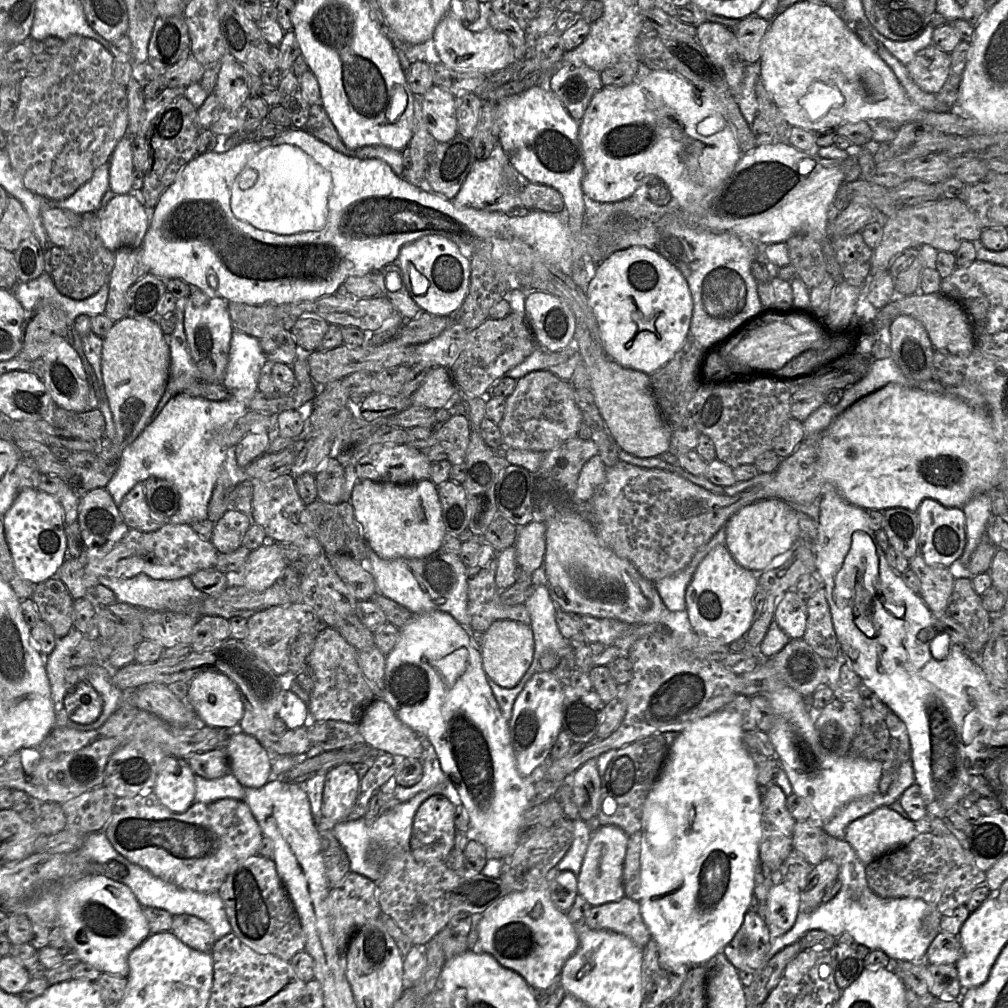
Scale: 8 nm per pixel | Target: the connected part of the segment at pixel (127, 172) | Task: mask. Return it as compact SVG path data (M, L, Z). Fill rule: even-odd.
M129 130L116 145L109 159L109 184L115 194L127 194L132 191L133 156Z

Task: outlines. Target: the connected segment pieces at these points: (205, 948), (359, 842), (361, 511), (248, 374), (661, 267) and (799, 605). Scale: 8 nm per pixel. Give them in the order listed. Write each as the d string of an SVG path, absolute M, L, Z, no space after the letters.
M193 915L173 916L170 931L184 944L201 952L211 953L217 941L210 925Z
M427 790L417 794L415 797L413 797L407 802L399 802L393 807L391 807L389 810L382 811L375 818L375 821L372 824L366 824L365 820L363 818L360 818L359 820L356 821L340 821L335 825L333 825L331 827L331 830L334 836L341 843L341 845L343 846L344 850L346 851L349 857L351 871L364 875L373 880L374 882L377 882L379 878L383 875L383 866L376 867L373 863L370 863L369 860L367 859L367 850L369 849L370 846L371 848L378 849L378 852L384 853L386 857L386 862L388 861L389 858L393 856L393 853L396 853L397 851L410 850L409 849L410 837L415 814L418 808L421 806L421 804L428 797L436 793L438 793L438 791Z
M430 479L408 484L358 480L350 503L369 549L381 558L423 558L441 549L445 525L438 488Z
M187 298L177 300L177 324L174 331L167 336L171 358L171 379L168 385L172 394L162 411L135 441L125 447L119 469L106 485L106 489L118 506L136 484L151 477L168 480L174 484L180 495L179 509L169 521L191 524L208 518L208 507L218 474L227 458L227 436L238 418L248 410L252 397L259 391L260 373L267 361L260 339L234 329L229 362L221 383L229 392L229 397L222 401L212 401L180 394L192 378L202 377L192 359L185 332L186 300Z
M631 246L612 253L597 266L586 295L605 353L623 367L651 375L675 356L690 334L693 299L688 283L671 262L649 248Z
M793 588L780 599L775 620L781 629L792 639L803 638L807 629L807 601Z

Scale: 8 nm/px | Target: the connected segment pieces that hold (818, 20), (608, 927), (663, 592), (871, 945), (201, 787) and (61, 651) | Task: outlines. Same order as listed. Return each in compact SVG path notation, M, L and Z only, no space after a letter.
M797 2L780 10L770 21L761 43L760 79L787 122L811 132L836 129L844 123L866 121L874 124L882 120L900 123L900 126L908 121L921 121L945 133L960 135L995 132L980 121L956 111L930 111L915 120L919 108L907 99L891 68L865 46L839 13L826 3Z
M627 896L615 902L591 907L585 929L622 934L643 950L651 939L640 912L639 902Z
M723 527L707 544L699 548L690 564L683 571L674 576L658 580L654 583L657 592L668 610L686 610L686 589L698 565L712 549L718 545L724 545L725 543L726 531L725 527Z
M827 836L826 858L832 859L839 866L839 874L836 882L841 884L838 892L828 901L810 912L800 912L794 926L779 936L772 936L770 949L763 959L763 967L778 952L792 943L798 942L811 930L823 930L838 938L844 933L850 934L858 944L863 944L871 950L881 950L892 960L909 961L919 963L924 961L926 952L937 934L926 934L923 931L923 918L932 910L931 904L923 899L913 897L881 898L871 891L866 879L866 865L857 857L855 851L845 839L837 839Z
M231 773L216 779L195 776L194 783L196 802L211 803L224 798L244 800L245 797L245 787Z
M72 628L67 635L57 638L53 651L45 656L45 667L56 716L63 709L64 697L72 690L72 685L67 683L67 675L74 668L68 668L68 657L83 637L82 632Z

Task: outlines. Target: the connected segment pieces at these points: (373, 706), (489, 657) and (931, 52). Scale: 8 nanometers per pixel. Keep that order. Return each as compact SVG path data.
M373 699L358 723L364 741L381 753L421 760L422 748L416 733L399 720L383 699Z
M501 620L491 624L484 636L481 658L487 677L504 688L515 687L530 668L535 653L535 641L530 625Z
M931 44L918 51L906 67L912 80L923 91L936 94L950 75L951 53Z

